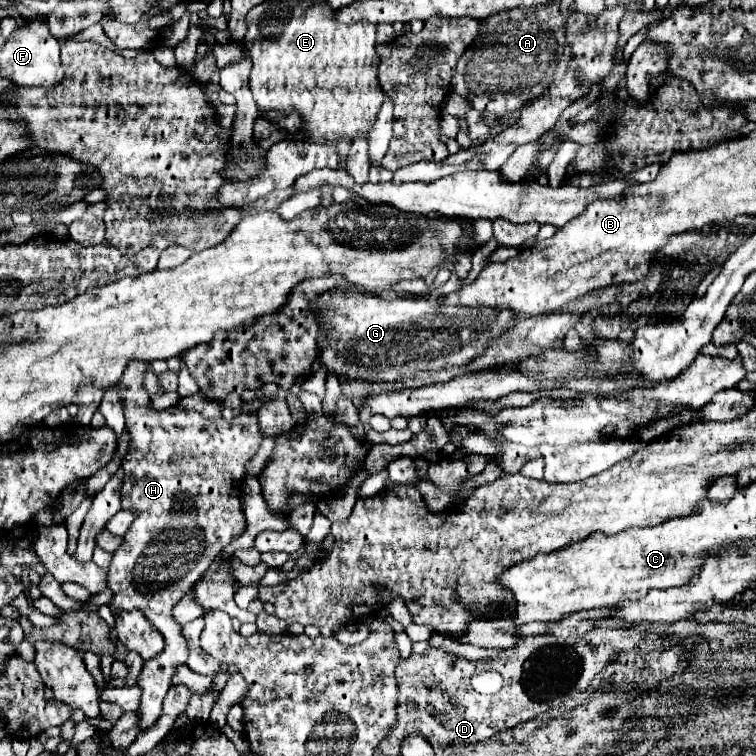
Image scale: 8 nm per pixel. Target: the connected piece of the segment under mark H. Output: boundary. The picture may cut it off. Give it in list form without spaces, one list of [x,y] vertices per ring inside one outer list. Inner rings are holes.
[[[134,361],[134,365],[126,369],[126,377],[122,377],[120,381],[126,429],[132,437],[130,451],[122,461],[122,467],[126,471],[122,487],[122,509],[136,513],[138,519],[134,521],[132,531],[128,531],[128,535],[124,537],[124,543],[114,553],[108,569],[108,587],[114,591],[110,607],[114,611],[142,609],[148,621],[164,635],[164,651],[148,659],[138,677],[138,687],[142,689],[142,705],[138,709],[140,729],[148,729],[150,725],[154,725],[154,721],[158,721],[158,713],[162,713],[162,699],[172,685],[172,677],[180,665],[186,665],[188,659],[188,643],[182,635],[182,625],[174,621],[172,607],[194,587],[194,581],[198,581],[198,577],[210,567],[214,557],[230,543],[230,539],[246,529],[246,517],[240,503],[240,483],[246,477],[246,463],[256,455],[262,441],[260,421],[254,413],[236,415],[232,421],[208,421],[194,411],[182,411],[176,407],[156,411],[150,405],[148,391],[142,389],[146,367],[148,365],[138,365],[138,361]],[[192,513],[208,513],[208,525],[200,523]]]

